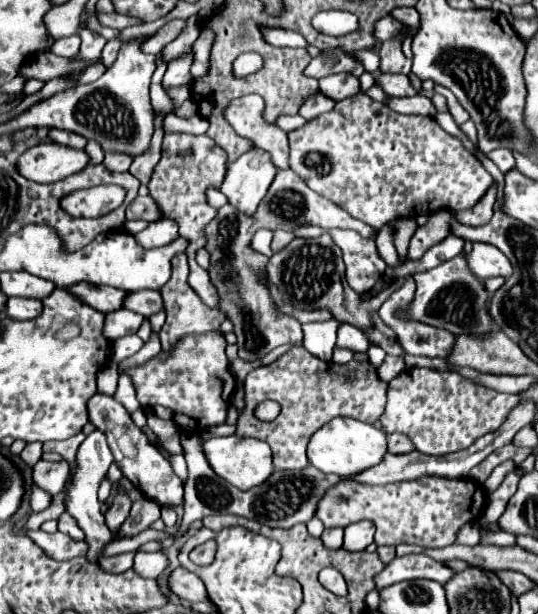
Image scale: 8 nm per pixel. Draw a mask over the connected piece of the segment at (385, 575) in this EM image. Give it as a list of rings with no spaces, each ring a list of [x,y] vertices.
[[[405,555],[405,557],[395,557],[385,567],[385,571],[381,571],[375,577],[375,583],[377,589],[411,579],[433,579],[439,583],[447,583],[453,575],[455,571],[451,567],[447,567],[445,563],[437,563],[427,555]]]

